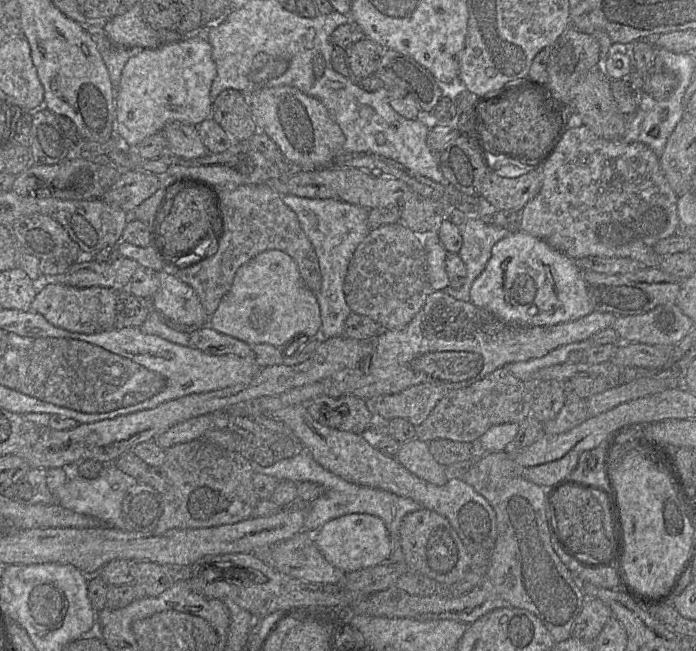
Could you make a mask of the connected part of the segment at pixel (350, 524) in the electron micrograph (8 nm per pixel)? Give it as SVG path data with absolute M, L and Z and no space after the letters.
M363 513L343 515L329 520L312 534L325 559L345 573L384 563L391 554L391 541L385 523L373 515Z

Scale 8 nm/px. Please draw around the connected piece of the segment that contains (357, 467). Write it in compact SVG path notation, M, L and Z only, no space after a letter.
M305 405L288 406L271 415L287 424L300 440L302 447L325 469L348 482L385 490L401 497L410 498L419 503L423 508L432 510L444 516L448 519L471 556L473 553L480 550L493 550L497 538L496 513L490 503L464 480L449 479L443 486L436 486L428 483L409 472L396 460L395 457L387 456L381 453L375 446L370 445L361 434L341 431L320 424L312 418Z

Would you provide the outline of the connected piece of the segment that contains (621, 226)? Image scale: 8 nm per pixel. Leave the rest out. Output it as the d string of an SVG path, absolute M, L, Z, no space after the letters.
M587 126L565 127L558 142L548 158L541 164L542 187L538 194L531 199L521 210L519 230L533 235L572 259L589 256L607 256L631 258L645 267L658 268L663 256L657 254L654 245L662 239L675 235L680 227L677 213L678 196L665 178L660 166L660 156L654 153L647 145L639 141L606 140L596 135Z

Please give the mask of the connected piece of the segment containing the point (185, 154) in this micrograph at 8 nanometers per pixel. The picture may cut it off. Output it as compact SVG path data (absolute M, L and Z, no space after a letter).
M173 121L165 125L161 132L167 139L169 154L192 160L208 153L196 126Z

